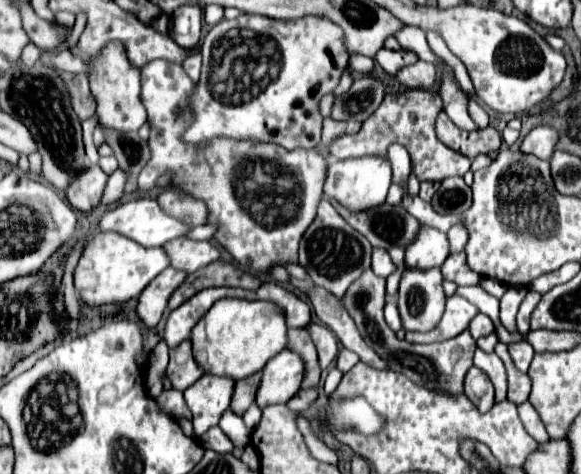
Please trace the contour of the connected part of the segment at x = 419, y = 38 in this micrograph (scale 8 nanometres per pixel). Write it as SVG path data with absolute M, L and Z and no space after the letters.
M402 27L402 31L398 31L398 35L394 35L398 39L400 45L404 45L410 51L416 51L420 55L420 59L424 61L432 61L442 65L442 61L432 53L428 41L426 41L426 33L422 29L416 27Z

